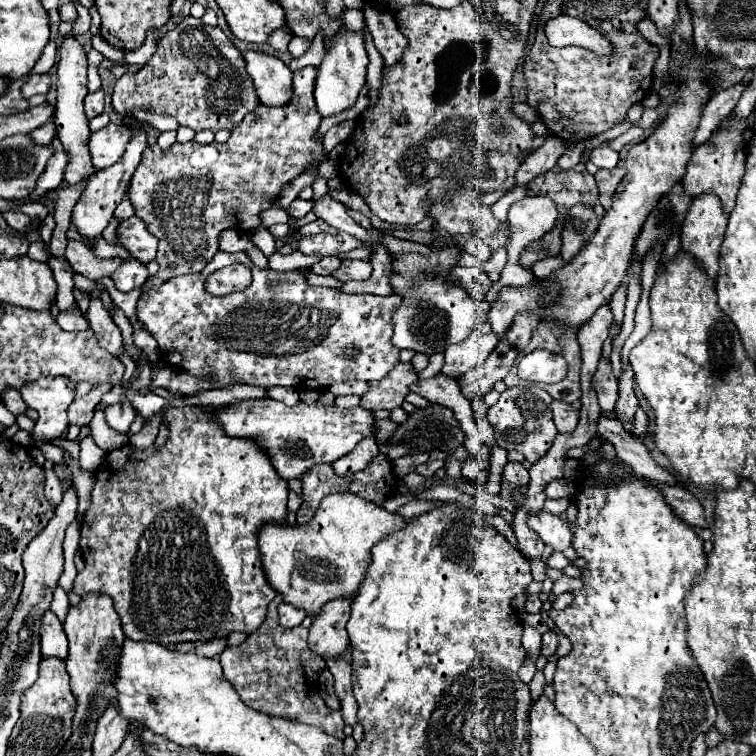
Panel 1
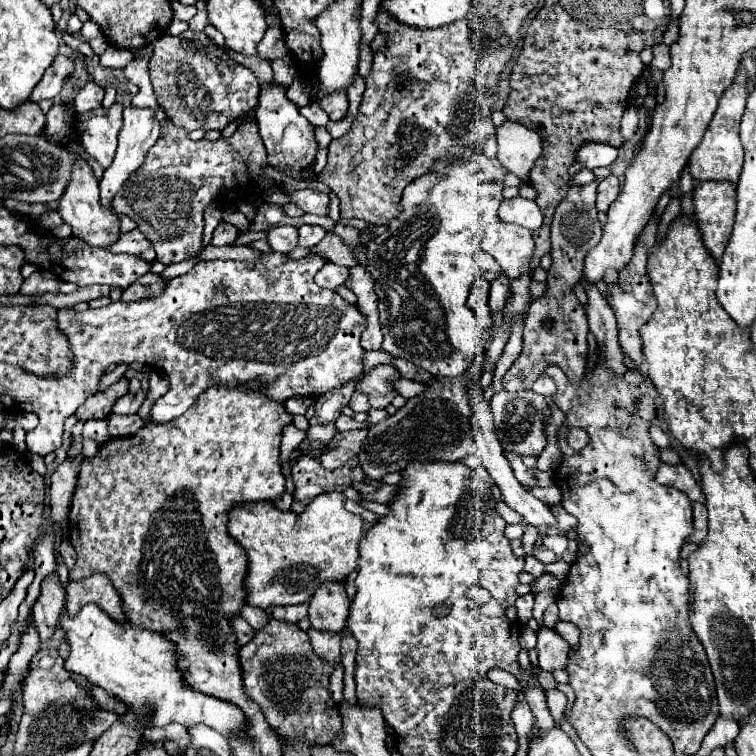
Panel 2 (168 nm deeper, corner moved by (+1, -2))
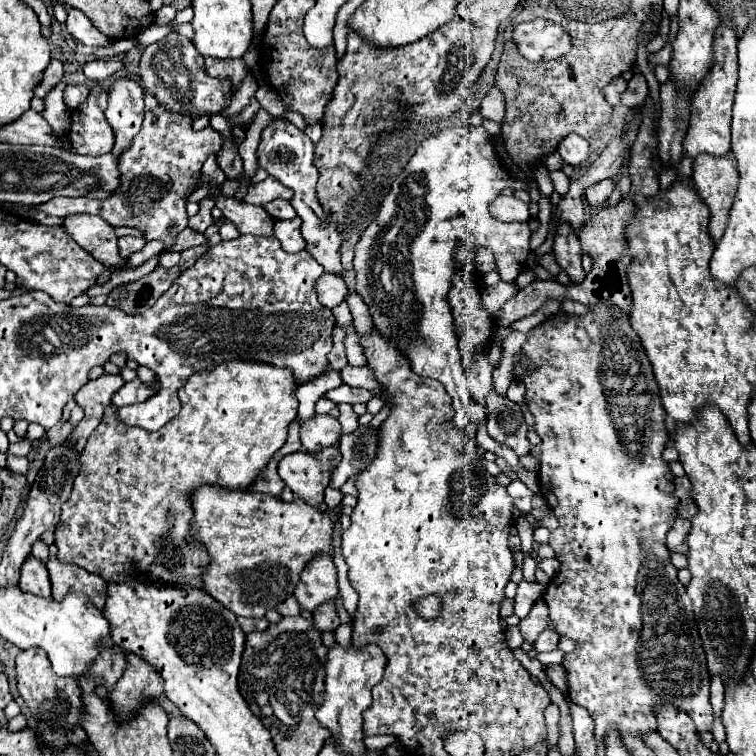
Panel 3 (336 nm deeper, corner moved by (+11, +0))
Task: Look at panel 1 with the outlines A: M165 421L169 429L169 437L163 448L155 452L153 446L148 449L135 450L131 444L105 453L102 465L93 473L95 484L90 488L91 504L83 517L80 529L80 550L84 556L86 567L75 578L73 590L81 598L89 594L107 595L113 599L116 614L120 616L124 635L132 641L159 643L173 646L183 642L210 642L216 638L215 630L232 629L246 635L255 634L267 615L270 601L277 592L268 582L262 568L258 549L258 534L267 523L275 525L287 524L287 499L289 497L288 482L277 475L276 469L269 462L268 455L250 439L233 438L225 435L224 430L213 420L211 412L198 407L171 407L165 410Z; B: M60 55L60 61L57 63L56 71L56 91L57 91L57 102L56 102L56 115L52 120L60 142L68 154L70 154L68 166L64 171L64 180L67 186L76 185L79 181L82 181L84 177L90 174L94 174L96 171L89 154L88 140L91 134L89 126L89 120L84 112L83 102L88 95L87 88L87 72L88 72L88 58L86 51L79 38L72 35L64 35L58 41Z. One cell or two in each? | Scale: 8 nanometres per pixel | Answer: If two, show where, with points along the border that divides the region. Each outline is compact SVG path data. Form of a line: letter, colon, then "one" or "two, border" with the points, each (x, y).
A: one
B: one

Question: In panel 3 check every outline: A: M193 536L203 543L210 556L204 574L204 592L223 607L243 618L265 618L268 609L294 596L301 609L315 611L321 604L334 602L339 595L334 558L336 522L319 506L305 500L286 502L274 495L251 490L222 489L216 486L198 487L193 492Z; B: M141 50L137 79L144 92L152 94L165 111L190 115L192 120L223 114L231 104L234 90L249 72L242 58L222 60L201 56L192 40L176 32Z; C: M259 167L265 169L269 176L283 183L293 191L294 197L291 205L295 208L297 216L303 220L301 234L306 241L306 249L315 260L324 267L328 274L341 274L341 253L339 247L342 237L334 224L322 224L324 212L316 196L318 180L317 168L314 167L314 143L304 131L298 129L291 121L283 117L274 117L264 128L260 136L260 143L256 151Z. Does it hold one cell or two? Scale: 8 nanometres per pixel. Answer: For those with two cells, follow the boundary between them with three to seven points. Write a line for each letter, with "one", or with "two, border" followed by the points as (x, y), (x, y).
A: two, border (332, 558), (324, 553), (315, 556), (300, 573), (300, 580), (294, 587), (294, 595)
B: two, border (204, 56), (204, 70), (210, 76), (227, 80), (233, 90)
C: one

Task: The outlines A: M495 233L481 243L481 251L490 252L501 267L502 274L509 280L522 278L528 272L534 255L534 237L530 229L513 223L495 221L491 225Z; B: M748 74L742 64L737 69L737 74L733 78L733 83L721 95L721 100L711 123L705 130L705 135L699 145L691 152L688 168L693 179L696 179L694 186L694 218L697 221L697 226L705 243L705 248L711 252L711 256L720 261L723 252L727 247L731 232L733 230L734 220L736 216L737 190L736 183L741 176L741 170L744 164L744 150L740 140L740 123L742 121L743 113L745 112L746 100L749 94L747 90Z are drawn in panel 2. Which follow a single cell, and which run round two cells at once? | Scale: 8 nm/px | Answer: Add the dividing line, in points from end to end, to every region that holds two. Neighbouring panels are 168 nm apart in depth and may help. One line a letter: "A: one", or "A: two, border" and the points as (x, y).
A: one
B: two, border (696, 182), (708, 179), (726, 179), (735, 184)

